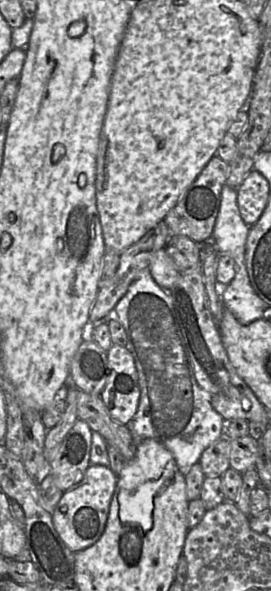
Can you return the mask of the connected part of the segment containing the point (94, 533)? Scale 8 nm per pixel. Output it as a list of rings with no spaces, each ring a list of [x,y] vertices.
[[[90,465],[76,486],[64,492],[52,512],[53,525],[66,546],[74,553],[96,543],[107,522],[112,497],[117,485],[117,475],[108,467]]]

